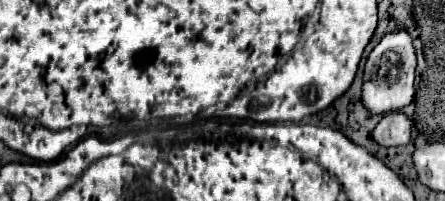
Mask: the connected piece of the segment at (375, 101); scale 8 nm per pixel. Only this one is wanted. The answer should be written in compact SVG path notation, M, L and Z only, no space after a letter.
M394 32L382 38L382 42L370 52L364 66L364 82L362 82L362 104L370 114L386 114L396 112L408 106L414 100L414 68L416 56L414 46L410 44L410 36L406 32Z

